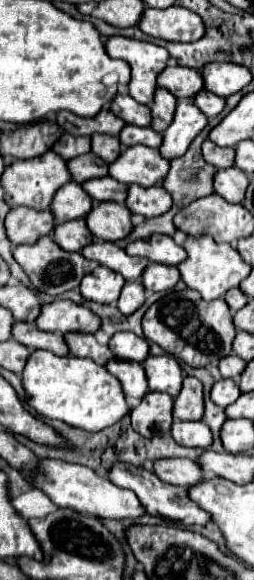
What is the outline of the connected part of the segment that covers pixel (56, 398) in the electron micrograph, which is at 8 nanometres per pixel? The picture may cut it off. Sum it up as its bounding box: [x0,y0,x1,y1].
[22,350,130,432]

